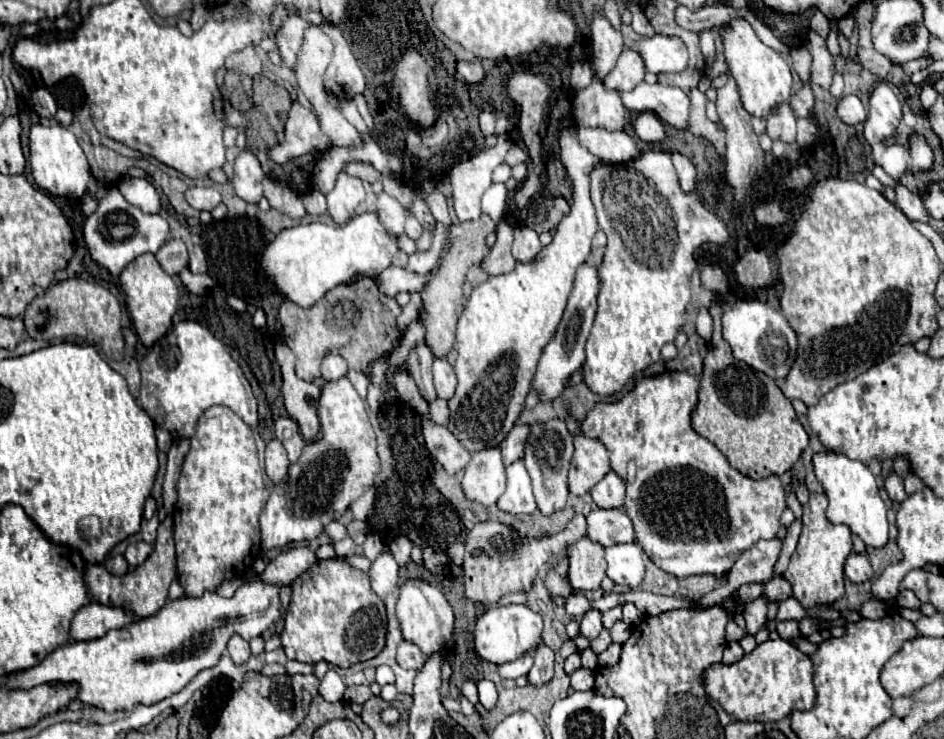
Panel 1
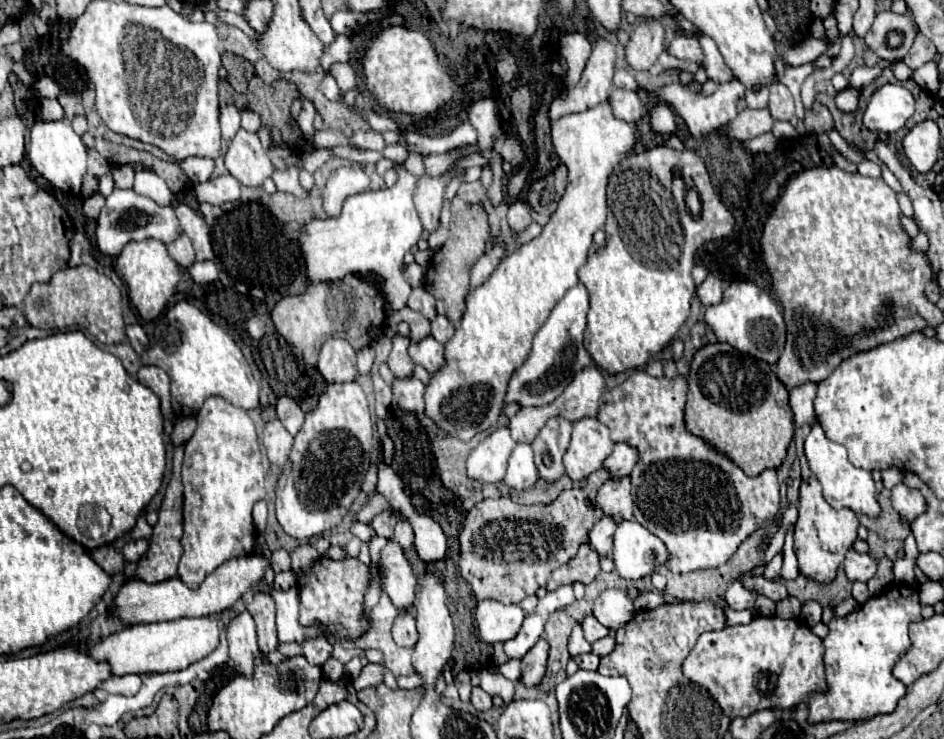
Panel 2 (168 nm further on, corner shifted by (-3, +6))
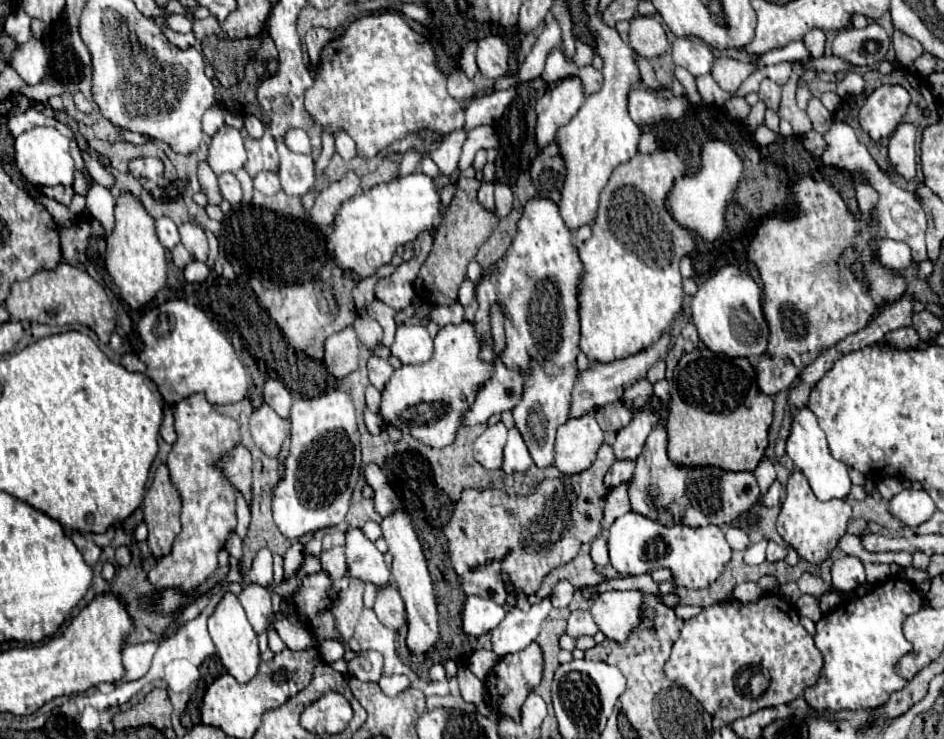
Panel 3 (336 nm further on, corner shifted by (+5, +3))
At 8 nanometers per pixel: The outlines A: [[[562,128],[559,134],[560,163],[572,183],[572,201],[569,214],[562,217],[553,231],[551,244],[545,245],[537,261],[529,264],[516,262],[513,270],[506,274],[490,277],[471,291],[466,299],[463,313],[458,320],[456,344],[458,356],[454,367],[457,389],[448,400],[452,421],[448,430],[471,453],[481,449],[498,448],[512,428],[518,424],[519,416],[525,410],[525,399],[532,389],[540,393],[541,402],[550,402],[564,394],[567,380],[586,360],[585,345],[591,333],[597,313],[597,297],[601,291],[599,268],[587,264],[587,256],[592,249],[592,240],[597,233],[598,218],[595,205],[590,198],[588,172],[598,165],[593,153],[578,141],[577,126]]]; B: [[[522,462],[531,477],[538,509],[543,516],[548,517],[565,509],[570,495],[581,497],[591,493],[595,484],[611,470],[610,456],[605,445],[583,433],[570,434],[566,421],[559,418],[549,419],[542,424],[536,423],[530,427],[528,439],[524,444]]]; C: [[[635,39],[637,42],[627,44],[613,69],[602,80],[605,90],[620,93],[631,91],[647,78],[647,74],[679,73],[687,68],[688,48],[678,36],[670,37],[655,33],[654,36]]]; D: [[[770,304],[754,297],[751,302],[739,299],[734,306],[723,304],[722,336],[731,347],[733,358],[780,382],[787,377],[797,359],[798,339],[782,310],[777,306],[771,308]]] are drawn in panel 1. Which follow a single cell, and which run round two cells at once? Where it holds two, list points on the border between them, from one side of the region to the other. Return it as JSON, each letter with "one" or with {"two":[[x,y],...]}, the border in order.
{"A":{"two":[[585,263],[576,268],[556,332],[544,346],[536,365],[530,382],[532,388]]},"B":{"two":[[574,435],[573,450],[567,473],[567,486],[570,494]]},"C":{"two":[[627,48],[631,48],[641,58],[644,70],[647,73]]},"D":"one"}

